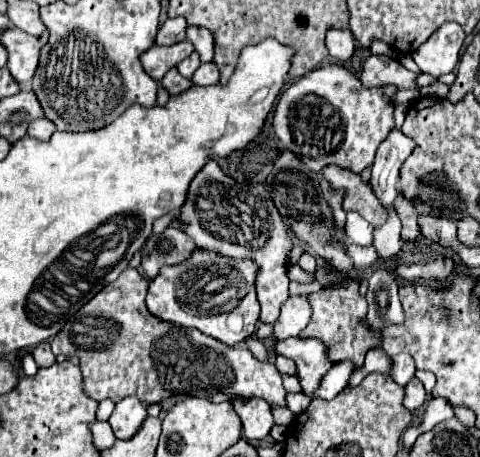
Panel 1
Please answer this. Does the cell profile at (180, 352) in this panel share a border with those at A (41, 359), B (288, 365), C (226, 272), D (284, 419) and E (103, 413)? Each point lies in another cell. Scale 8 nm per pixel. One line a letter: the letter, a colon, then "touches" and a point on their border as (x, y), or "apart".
A: touches (52, 351)
B: touches (277, 369)
C: touches (151, 312)
D: touches (280, 407)
E: touches (108, 398)

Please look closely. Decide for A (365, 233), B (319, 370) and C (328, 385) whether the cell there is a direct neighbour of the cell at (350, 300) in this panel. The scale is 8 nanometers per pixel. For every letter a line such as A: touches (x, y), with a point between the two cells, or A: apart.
A: apart
B: touches (321, 341)
C: touches (349, 359)

